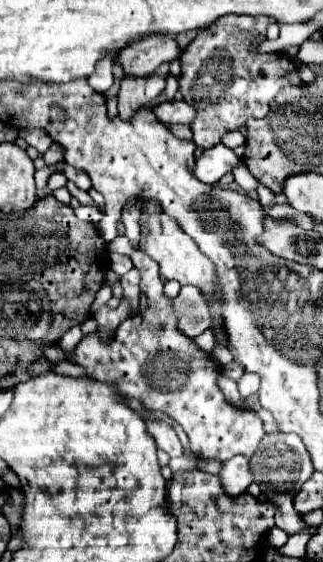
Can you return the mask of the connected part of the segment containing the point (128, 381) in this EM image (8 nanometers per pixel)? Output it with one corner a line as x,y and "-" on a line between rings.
126,236
110,241
108,251
128,253
134,267
140,271
140,277
150,279
150,307
140,309
138,315
126,319
118,327
110,345
102,343
98,333
84,337
74,351
74,361
84,367
86,375
92,379
118,385
118,393
122,397
134,397
144,407
162,411
176,419
188,435
190,451
198,459
214,459
224,463
234,455
252,457
264,435
262,421
254,411
238,409
224,399
216,383
216,361
176,327
172,301
164,295
164,283
156,261
142,251
134,251

